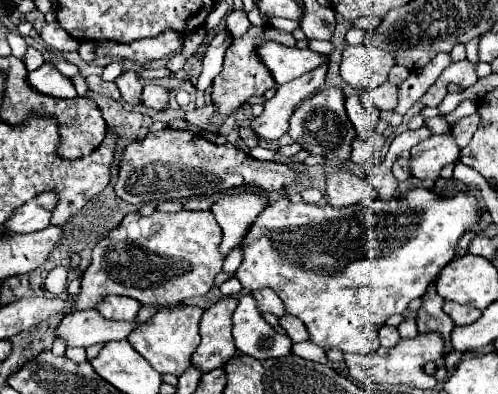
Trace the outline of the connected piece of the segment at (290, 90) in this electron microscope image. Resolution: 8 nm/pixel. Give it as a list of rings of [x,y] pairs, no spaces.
[[[326,65],[310,71],[294,81],[288,81],[276,89],[276,95],[264,103],[262,115],[254,117],[252,131],[256,137],[266,141],[278,141],[288,131],[288,115],[292,115],[294,107],[300,105],[302,99],[314,95],[322,89],[326,77]]]

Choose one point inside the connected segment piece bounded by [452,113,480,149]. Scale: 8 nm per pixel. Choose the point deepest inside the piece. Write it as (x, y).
(463, 130)

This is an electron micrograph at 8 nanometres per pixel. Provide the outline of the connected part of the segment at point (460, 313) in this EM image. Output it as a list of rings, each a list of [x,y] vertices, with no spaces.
[[[444,301],[444,307],[442,307],[442,309],[444,309],[446,315],[452,317],[452,321],[454,321],[458,327],[470,325],[470,323],[474,323],[476,319],[480,319],[480,315],[482,315],[480,309],[468,307],[468,305],[458,305],[458,303],[454,301]]]

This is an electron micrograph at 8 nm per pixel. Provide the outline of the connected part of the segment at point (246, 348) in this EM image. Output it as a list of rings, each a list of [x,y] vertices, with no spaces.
[[[242,295],[232,316],[234,345],[244,355],[254,359],[284,357],[292,351],[288,335],[276,333],[256,311],[252,295]]]

